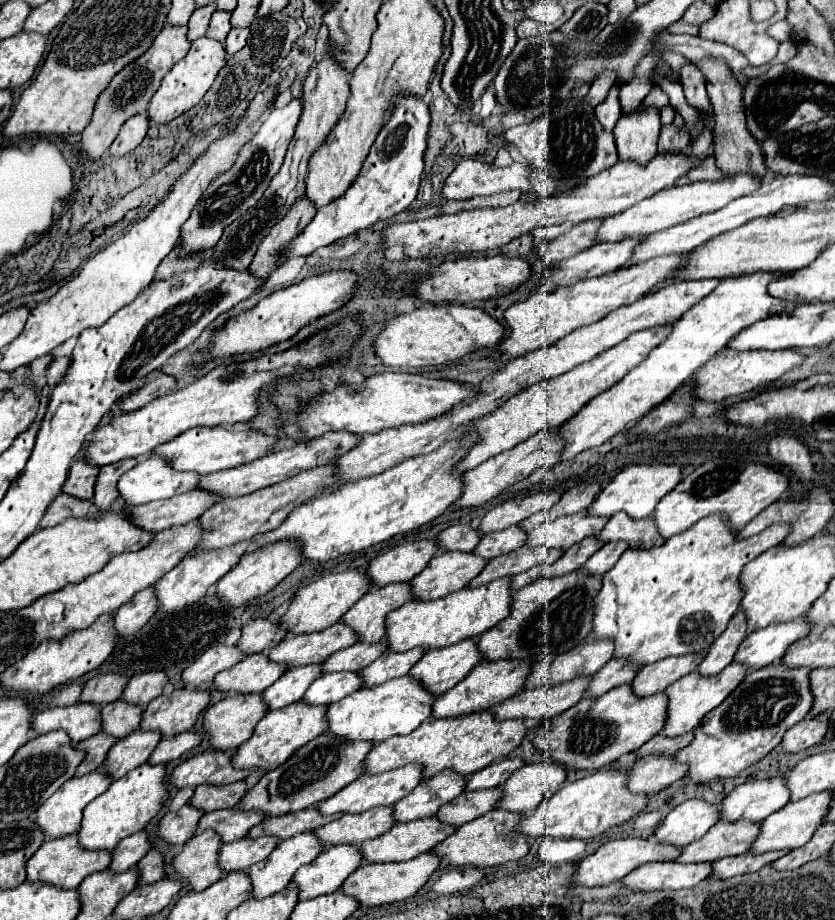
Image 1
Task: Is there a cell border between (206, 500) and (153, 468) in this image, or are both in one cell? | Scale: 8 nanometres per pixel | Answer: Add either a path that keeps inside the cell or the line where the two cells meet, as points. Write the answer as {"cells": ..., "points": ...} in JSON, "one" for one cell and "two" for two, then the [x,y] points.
{"cells":"two","points":[[129,506],[145,505],[152,501],[183,495],[188,491],[192,491],[192,489],[197,489],[198,486]]}

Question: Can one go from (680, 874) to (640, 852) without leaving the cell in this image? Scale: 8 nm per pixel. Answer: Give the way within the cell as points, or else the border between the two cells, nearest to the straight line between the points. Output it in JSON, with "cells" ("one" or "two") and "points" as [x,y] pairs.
{"cells":"two","points":[[619,882],[628,873],[640,868],[640,865],[656,861],[675,861]]}

